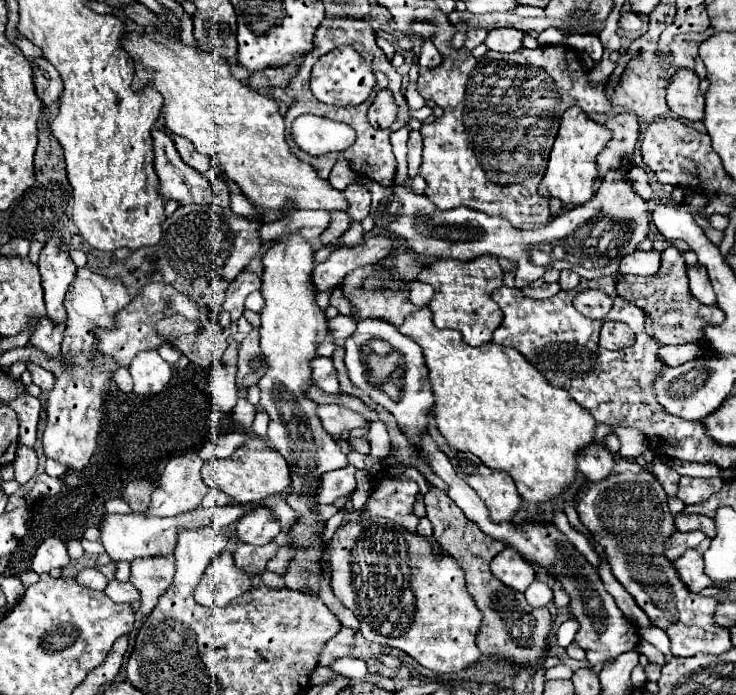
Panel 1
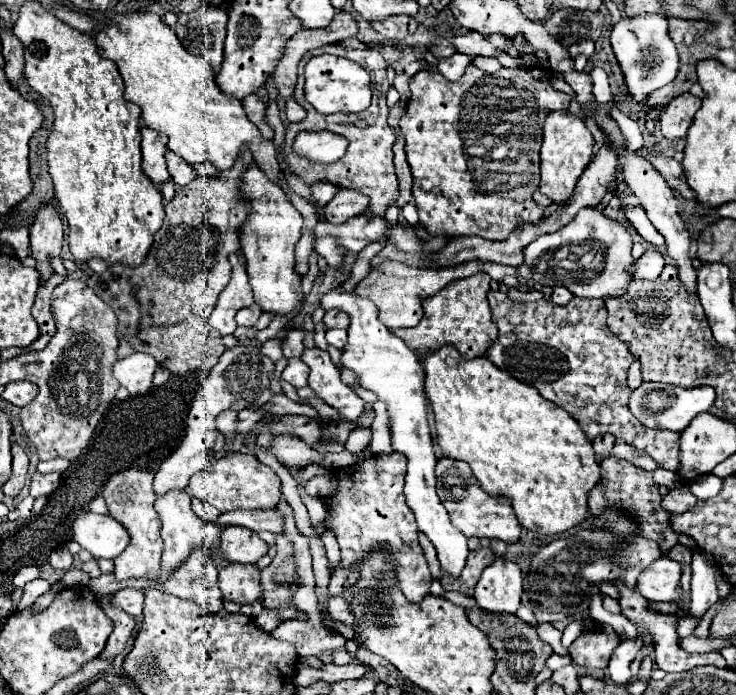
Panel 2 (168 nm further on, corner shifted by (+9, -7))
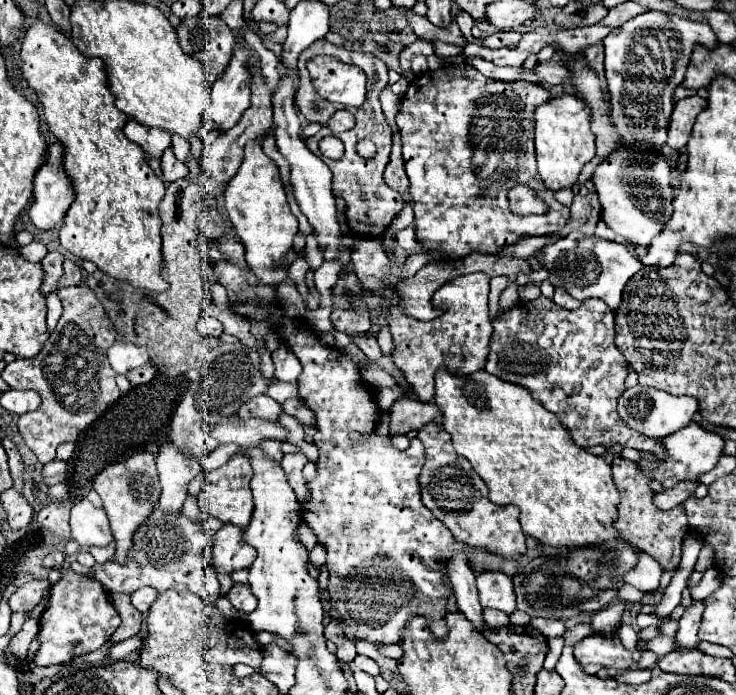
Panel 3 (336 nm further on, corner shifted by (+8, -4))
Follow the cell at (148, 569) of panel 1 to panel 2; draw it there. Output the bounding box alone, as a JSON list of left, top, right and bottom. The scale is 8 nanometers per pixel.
[102,470,162,580]

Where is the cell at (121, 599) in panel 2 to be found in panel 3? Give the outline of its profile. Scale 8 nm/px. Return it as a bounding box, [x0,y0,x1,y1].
[131,587,157,613]

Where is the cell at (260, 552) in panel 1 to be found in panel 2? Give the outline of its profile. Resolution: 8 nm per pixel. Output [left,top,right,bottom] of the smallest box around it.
[220,564,262,604]

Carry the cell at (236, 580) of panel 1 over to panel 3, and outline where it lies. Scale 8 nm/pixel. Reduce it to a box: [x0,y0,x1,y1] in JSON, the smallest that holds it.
[93,507,221,605]

